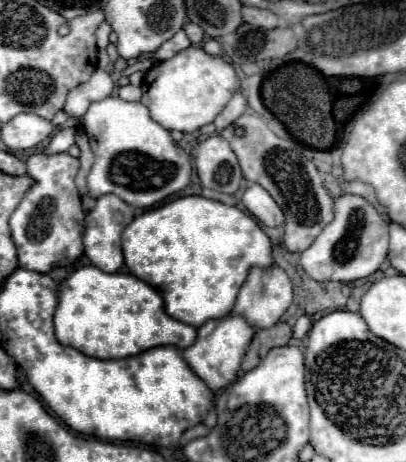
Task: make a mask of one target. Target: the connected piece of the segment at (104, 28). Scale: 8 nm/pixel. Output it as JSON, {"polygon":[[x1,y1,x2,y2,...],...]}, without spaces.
{"polygon":[[101,22,97,28,97,46,105,50,109,46,109,36,111,36,111,26,107,22]]}

